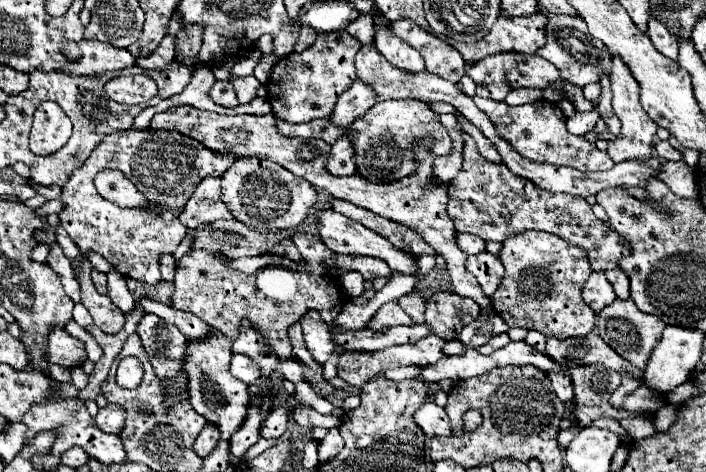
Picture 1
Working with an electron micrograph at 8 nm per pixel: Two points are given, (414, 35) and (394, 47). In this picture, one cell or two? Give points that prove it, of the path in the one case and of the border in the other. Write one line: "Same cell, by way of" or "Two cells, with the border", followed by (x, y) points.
Two cells, with the border (387, 25), (394, 36), (407, 42), (412, 48), (420, 52), (427, 71)

